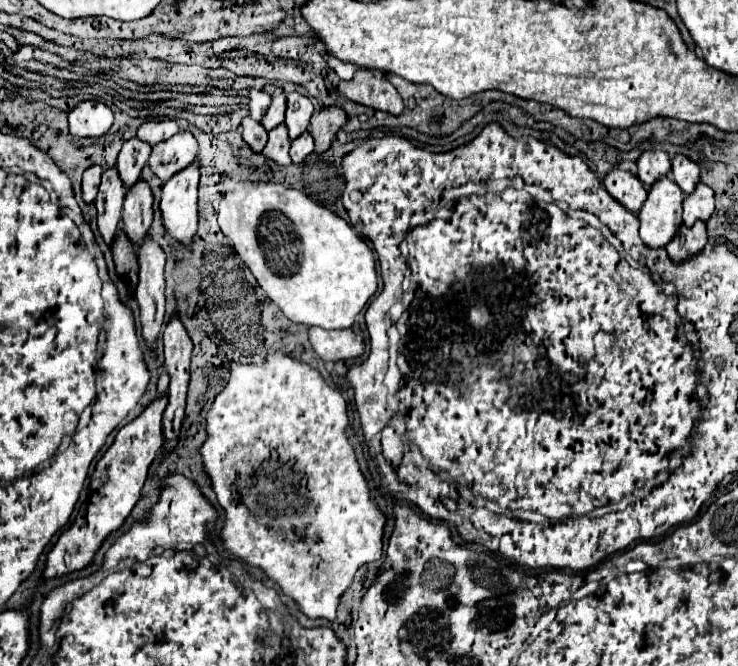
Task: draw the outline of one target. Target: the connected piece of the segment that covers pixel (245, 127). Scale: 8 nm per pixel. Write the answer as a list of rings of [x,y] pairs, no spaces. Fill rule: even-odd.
[[[246,116],[246,118],[242,120],[242,136],[244,136],[244,140],[248,142],[248,146],[254,148],[254,152],[262,152],[262,148],[264,148],[264,144],[266,144],[268,132],[266,132],[266,128],[264,128],[258,120]]]

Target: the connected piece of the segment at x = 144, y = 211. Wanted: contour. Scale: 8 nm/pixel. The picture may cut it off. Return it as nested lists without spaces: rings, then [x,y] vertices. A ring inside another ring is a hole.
[[[140,178],[126,192],[122,230],[134,244],[138,244],[146,236],[150,224],[152,224],[152,190],[148,182]]]

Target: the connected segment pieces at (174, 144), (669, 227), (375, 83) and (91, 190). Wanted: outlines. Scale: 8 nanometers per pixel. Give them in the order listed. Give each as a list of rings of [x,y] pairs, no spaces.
[[[180,130],[172,138],[162,140],[152,148],[148,166],[162,182],[166,182],[180,168],[186,168],[188,164],[192,164],[192,160],[196,160],[196,156],[198,156],[196,138],[190,132]]]
[[[662,176],[650,186],[648,198],[638,212],[640,238],[646,246],[660,248],[674,238],[682,224],[682,198],[684,192],[670,176]]]
[[[356,70],[354,78],[350,82],[342,80],[338,88],[348,100],[370,106],[374,110],[390,114],[400,114],[404,110],[404,102],[392,82],[384,76],[376,76],[372,70]]]
[[[90,166],[86,168],[84,176],[82,176],[82,194],[84,194],[84,202],[94,202],[96,198],[96,192],[98,192],[98,186],[100,186],[100,174],[102,174],[102,168],[100,166]]]

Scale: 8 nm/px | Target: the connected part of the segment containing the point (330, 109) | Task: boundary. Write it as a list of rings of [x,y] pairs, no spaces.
[[[326,106],[318,114],[312,116],[310,120],[310,134],[314,136],[316,142],[316,152],[328,150],[332,140],[336,138],[336,132],[344,126],[346,122],[346,112],[338,106]]]

